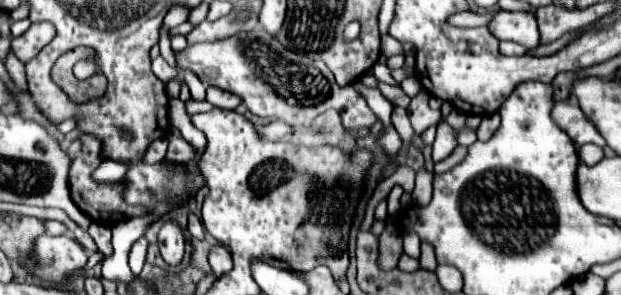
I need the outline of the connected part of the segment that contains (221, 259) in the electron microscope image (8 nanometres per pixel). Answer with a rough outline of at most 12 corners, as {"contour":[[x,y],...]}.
{"contour":[[222,245],[210,247],[208,261],[216,277],[232,269],[232,257]]}

